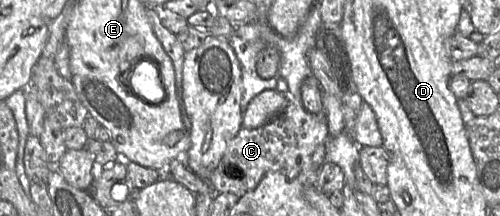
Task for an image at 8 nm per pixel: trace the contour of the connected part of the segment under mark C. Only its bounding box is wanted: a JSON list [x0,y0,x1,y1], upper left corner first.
[207,100,328,198]

